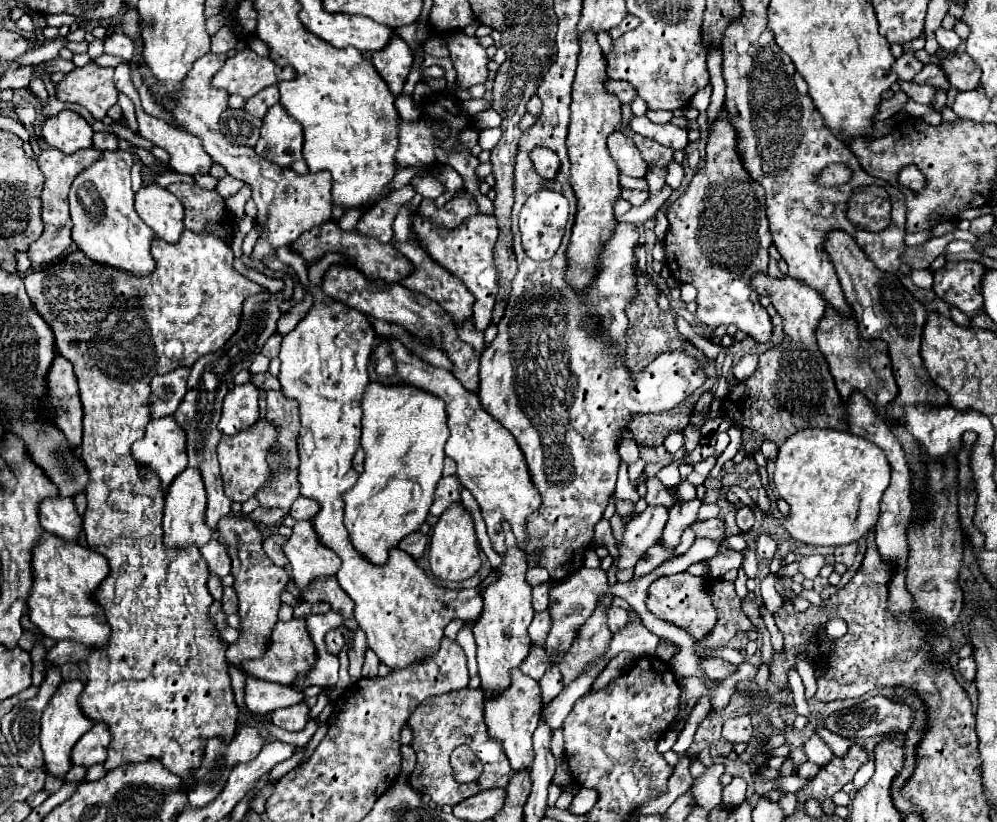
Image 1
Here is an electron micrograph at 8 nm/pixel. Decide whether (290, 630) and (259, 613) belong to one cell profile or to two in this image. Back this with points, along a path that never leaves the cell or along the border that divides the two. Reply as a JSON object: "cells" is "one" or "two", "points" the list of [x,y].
{"cells":"two","points":[[242,669],[242,664],[245,661],[260,659],[260,656],[265,655],[267,649],[269,648],[269,645],[271,644],[273,629],[280,620]]}

